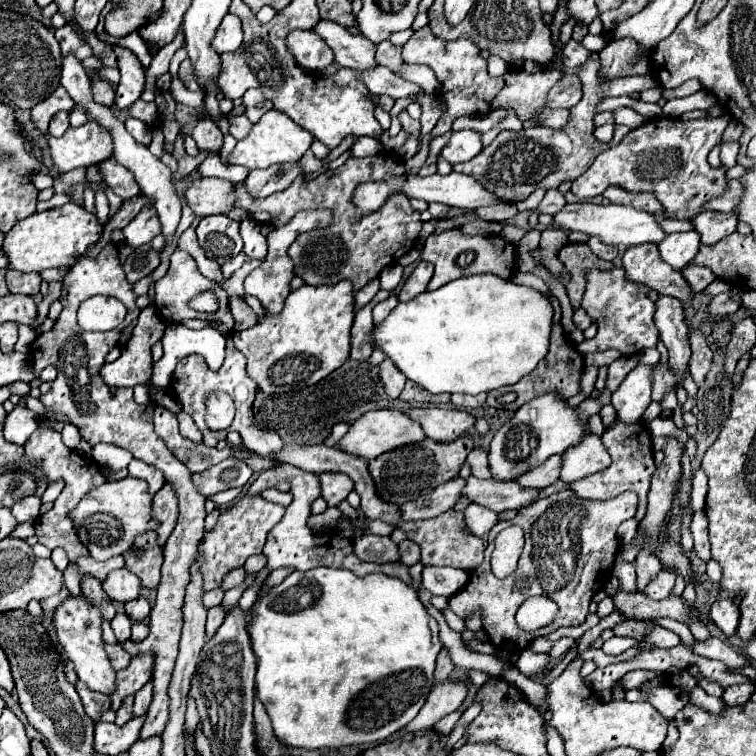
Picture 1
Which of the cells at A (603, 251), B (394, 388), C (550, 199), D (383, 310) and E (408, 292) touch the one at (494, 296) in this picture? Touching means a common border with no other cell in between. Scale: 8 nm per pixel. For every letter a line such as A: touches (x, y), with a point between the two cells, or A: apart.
A: apart
B: touches (397, 367)
C: apart
D: touches (388, 315)
E: touches (413, 298)

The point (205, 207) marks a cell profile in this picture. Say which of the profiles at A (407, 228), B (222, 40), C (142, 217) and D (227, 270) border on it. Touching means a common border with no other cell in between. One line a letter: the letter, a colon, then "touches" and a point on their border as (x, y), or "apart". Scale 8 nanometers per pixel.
A: touches (235, 195)
B: apart
C: apart
D: apart

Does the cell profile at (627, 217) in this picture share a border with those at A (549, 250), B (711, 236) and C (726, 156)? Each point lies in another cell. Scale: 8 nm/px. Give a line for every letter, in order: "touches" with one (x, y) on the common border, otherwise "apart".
A: touches (560, 228)
B: apart
C: apart

